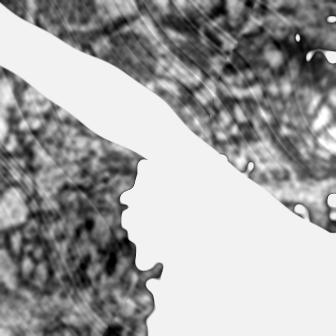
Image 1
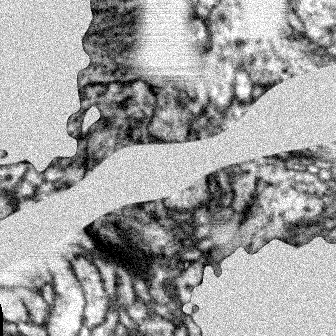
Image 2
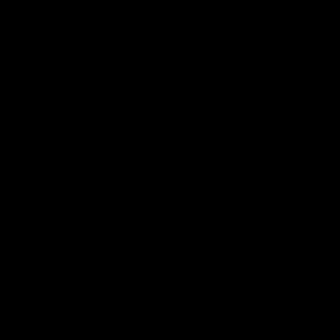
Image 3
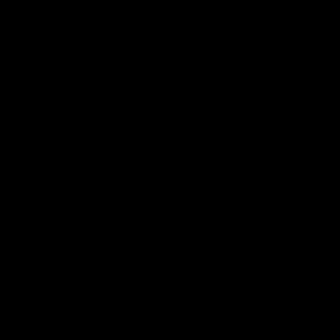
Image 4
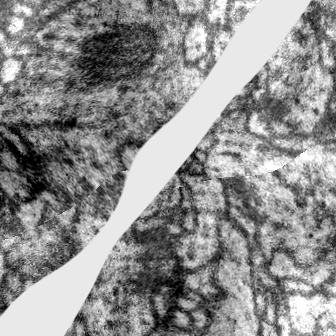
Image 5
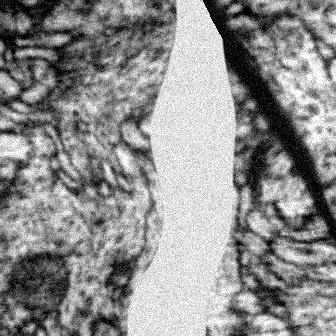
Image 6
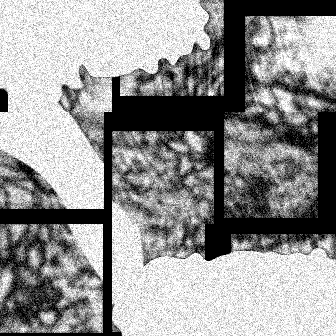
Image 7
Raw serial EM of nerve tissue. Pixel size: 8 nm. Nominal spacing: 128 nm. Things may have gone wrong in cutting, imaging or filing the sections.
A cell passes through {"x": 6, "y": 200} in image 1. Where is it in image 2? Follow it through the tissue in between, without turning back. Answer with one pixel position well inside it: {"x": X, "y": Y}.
{"x": 66, "y": 320}

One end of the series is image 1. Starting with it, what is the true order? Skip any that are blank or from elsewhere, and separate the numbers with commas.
1, 7, 2, 5, 6

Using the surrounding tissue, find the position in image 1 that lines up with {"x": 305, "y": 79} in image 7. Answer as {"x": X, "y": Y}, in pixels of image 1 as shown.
{"x": 305, "y": 37}

